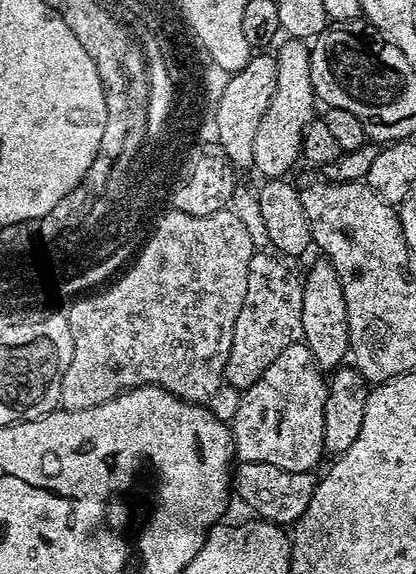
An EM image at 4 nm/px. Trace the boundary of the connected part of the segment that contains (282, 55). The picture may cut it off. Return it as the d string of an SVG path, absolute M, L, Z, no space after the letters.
M287 39L277 52L277 64L279 74L277 75L277 87L273 91L273 99L265 111L265 119L261 119L261 127L257 127L257 140L253 143L254 168L260 169L267 179L283 179L288 176L287 172L295 165L295 160L300 160L303 152L303 132L305 127L316 116L315 105L317 98L315 88L311 82L311 50L302 40Z

